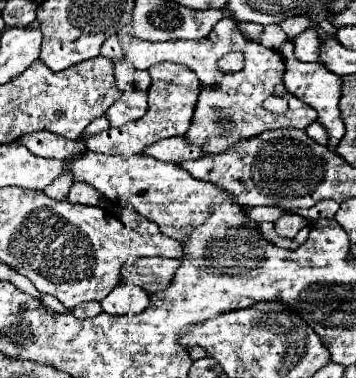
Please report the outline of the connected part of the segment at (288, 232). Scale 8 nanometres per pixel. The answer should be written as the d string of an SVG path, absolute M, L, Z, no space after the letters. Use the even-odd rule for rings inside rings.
M286 212L274 226L276 226L276 232L280 236L286 236L286 238L294 238L296 232L300 228L304 228L308 224L308 218L304 216L298 216L298 214L292 214L292 212Z

